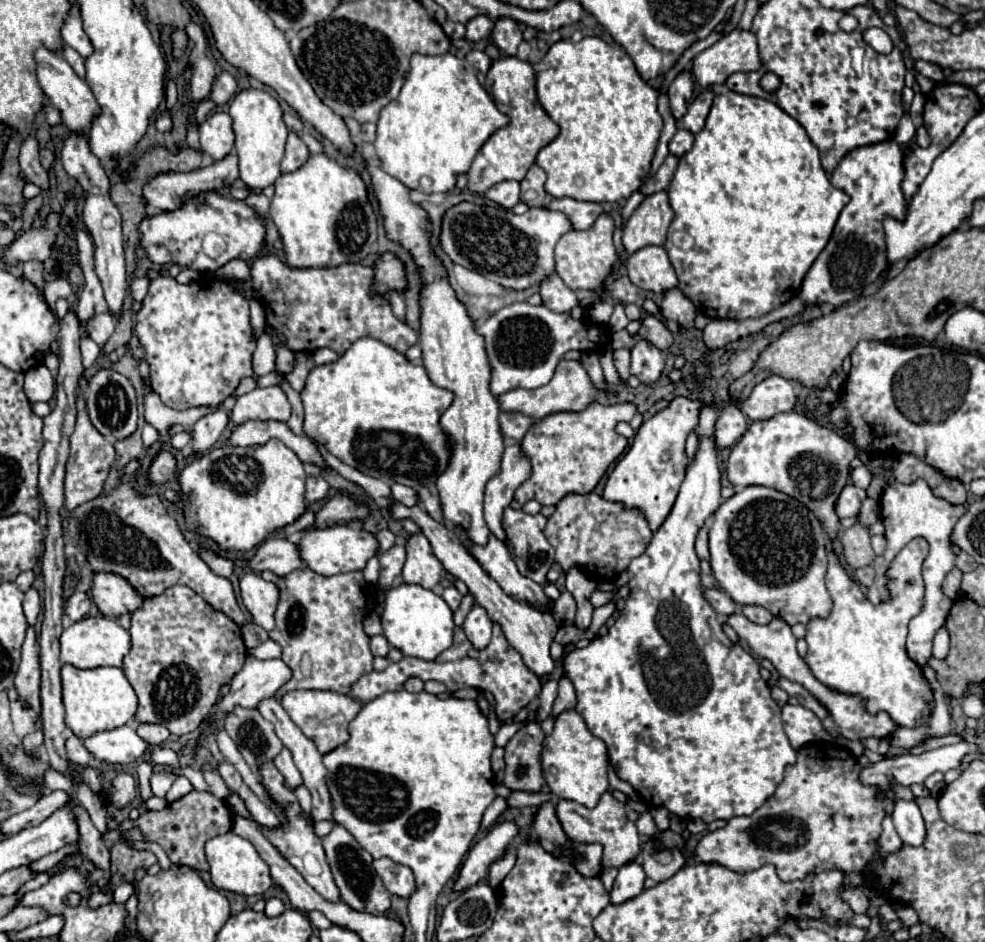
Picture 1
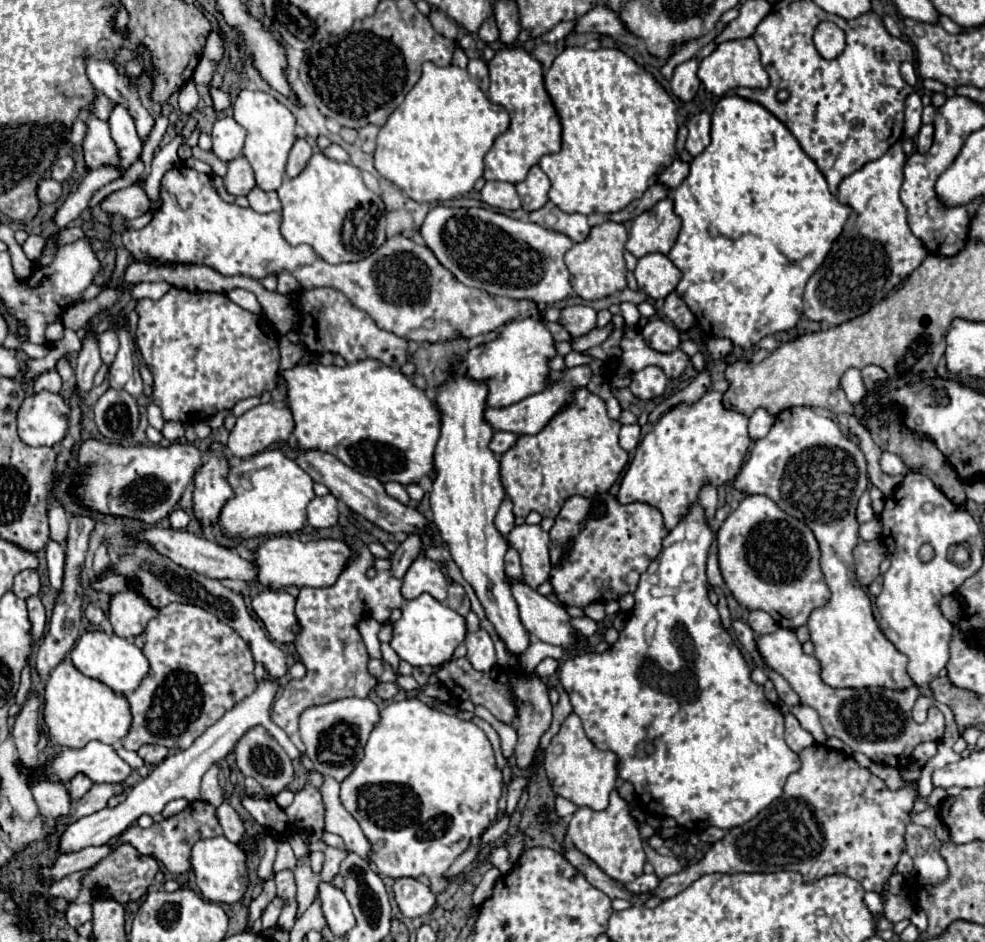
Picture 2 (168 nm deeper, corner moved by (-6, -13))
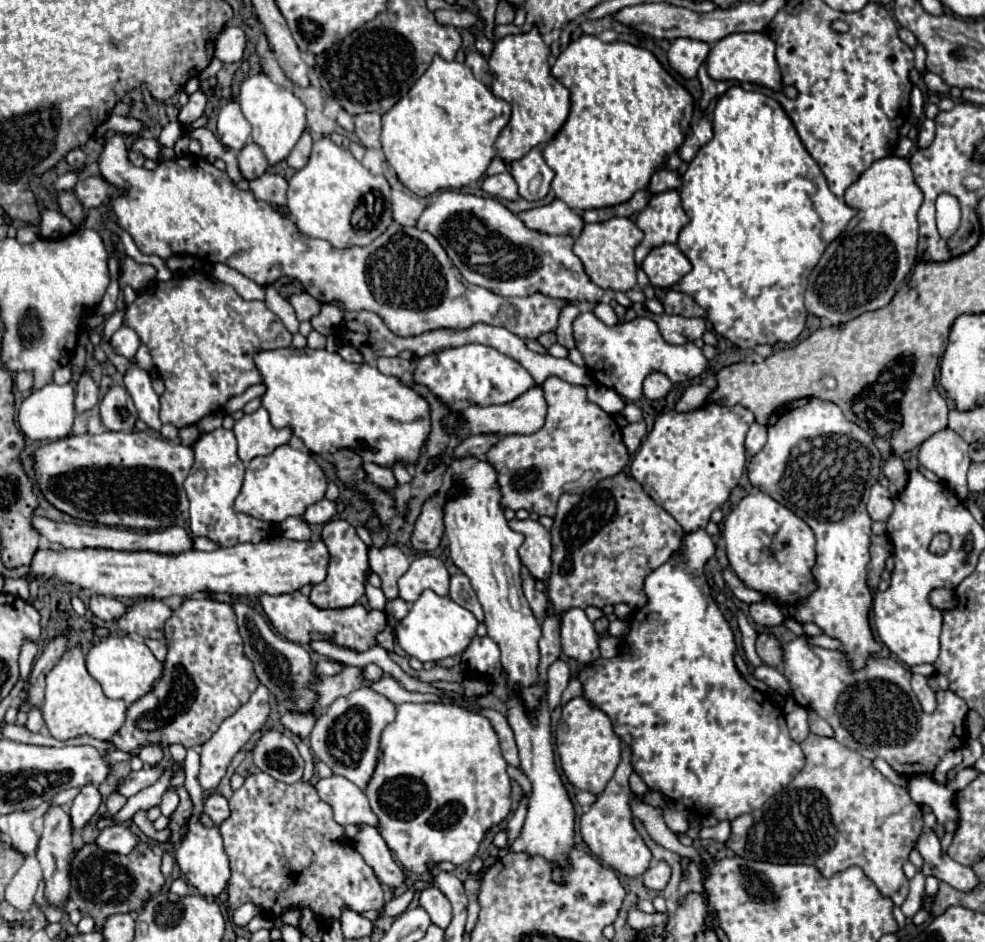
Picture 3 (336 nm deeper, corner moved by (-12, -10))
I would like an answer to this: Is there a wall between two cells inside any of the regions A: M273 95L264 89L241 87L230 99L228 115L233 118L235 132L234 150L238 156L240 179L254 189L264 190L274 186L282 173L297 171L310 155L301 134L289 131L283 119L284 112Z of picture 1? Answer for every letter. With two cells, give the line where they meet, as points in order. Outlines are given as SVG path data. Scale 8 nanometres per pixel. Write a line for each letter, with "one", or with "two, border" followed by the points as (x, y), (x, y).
A: two, border (290, 131), (286, 136), (284, 152), (280, 162), (279, 169), (282, 172)

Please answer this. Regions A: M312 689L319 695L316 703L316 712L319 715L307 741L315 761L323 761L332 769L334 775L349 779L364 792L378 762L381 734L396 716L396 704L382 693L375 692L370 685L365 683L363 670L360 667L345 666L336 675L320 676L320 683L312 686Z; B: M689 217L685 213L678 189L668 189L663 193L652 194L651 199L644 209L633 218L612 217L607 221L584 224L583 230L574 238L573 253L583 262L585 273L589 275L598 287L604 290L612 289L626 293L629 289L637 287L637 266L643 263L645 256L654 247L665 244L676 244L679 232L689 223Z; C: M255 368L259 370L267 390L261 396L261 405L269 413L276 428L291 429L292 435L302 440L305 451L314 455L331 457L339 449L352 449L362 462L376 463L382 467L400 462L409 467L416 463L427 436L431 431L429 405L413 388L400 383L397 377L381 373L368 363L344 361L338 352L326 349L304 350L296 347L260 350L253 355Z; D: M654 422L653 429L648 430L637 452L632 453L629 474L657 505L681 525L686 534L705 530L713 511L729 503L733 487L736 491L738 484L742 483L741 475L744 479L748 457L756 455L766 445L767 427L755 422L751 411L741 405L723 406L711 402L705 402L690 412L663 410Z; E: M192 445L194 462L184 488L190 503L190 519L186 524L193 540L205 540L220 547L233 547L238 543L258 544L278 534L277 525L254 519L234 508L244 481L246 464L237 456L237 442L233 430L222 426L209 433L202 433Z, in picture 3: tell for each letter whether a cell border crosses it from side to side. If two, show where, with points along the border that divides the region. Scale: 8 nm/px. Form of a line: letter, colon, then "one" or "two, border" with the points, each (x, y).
A: two, border (366, 684), (339, 696), (319, 715)
B: two, border (634, 218), (636, 226), (643, 233), (640, 242), (633, 252), (633, 258), (637, 265)
C: one
D: two, border (754, 421), (748, 427), (744, 439), (747, 457)
E: one

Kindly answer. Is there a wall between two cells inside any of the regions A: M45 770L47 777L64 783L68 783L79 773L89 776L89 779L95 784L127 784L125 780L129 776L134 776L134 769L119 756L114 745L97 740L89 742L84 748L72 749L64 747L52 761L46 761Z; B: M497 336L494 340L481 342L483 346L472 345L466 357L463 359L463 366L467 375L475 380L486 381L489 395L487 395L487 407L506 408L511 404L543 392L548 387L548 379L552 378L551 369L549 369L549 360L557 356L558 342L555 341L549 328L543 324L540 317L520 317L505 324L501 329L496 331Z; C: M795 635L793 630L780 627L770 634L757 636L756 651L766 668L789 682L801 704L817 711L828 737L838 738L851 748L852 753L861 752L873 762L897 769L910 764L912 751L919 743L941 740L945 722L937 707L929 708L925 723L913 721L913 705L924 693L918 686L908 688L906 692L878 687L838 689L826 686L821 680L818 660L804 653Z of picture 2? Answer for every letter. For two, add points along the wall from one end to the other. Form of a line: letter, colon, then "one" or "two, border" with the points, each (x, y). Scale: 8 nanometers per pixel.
A: one
B: one
C: one

